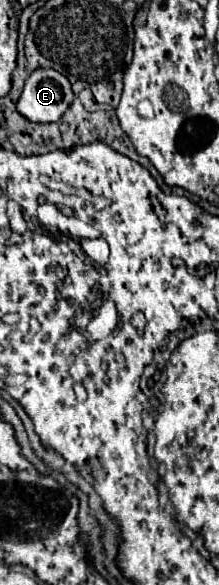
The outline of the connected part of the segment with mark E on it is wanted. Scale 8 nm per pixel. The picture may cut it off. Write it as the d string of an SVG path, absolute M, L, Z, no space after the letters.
M37 68L25 82L17 110L31 122L57 122L71 102L69 80L53 68Z

